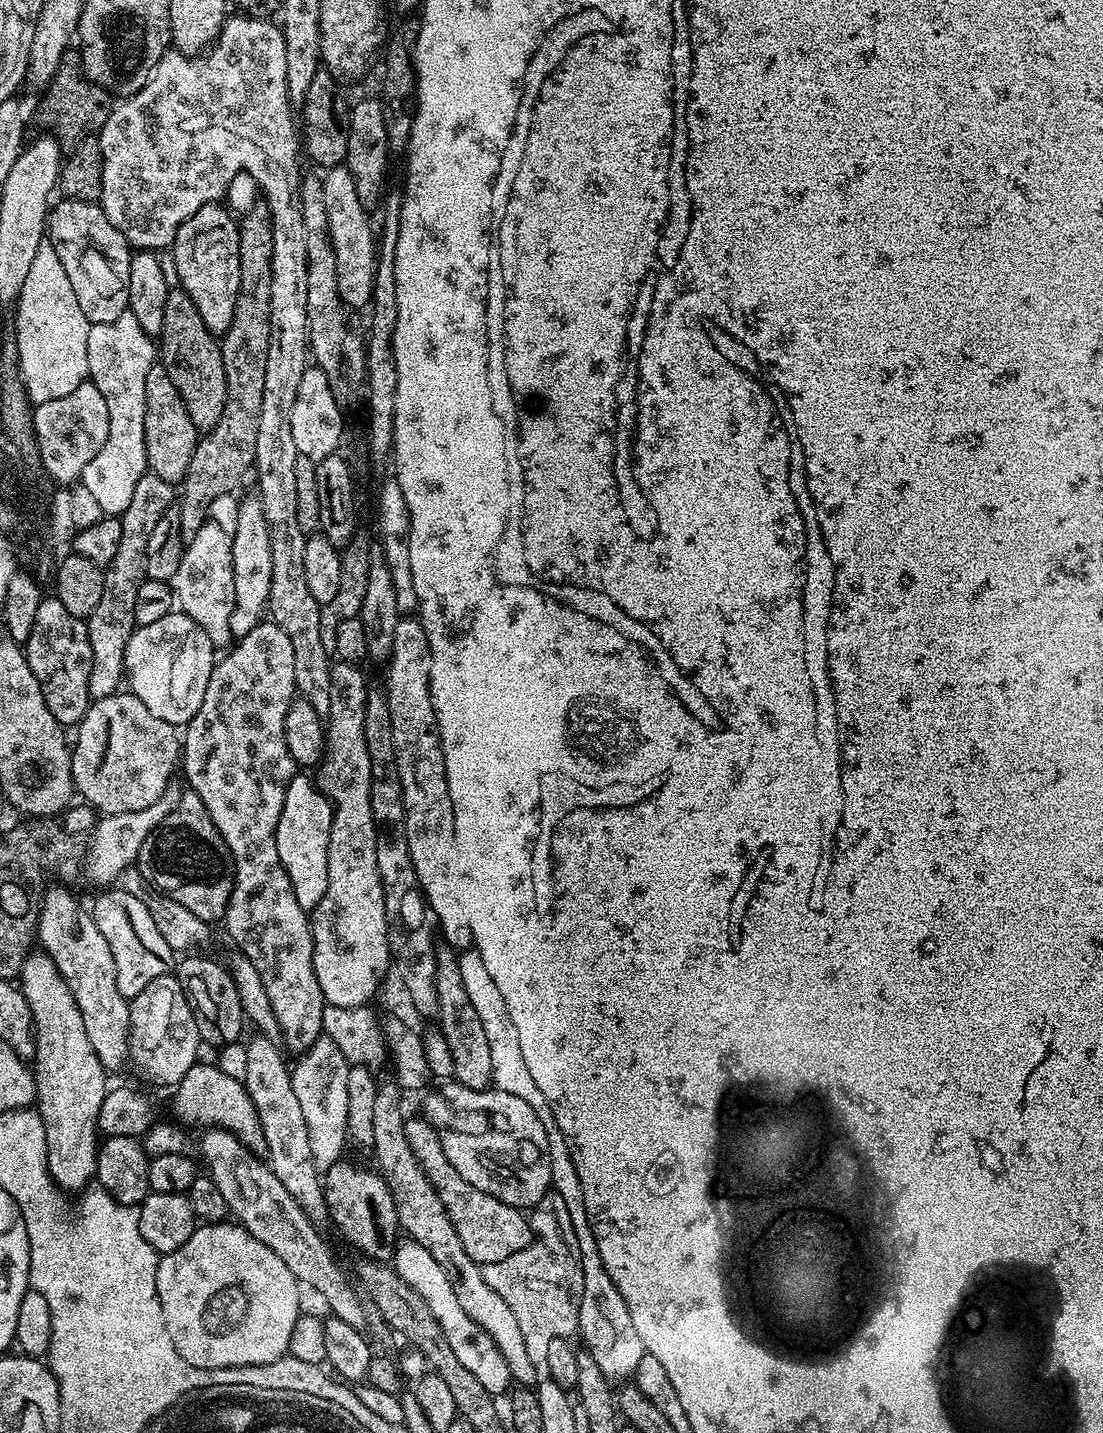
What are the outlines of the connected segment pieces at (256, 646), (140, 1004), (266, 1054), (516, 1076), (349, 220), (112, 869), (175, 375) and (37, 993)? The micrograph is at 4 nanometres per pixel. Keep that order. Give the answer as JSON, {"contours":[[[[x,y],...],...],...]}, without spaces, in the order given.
{"contours":[[[[262,622],[254,626],[250,634],[239,637],[228,650],[212,665],[206,698],[202,698],[198,714],[194,714],[192,721],[183,729],[182,776],[184,772],[188,779],[187,787],[202,798],[202,806],[206,806],[214,826],[218,826],[218,834],[222,834],[232,855],[236,881],[232,884],[223,927],[228,927],[229,938],[240,947],[237,948],[239,955],[252,963],[254,970],[258,970],[258,978],[262,978],[262,986],[266,986],[266,998],[270,998],[274,1018],[278,1018],[283,1047],[288,1052],[301,1054],[314,1046],[323,1033],[325,1003],[322,986],[318,986],[318,978],[314,974],[312,921],[306,909],[298,906],[298,898],[294,898],[294,886],[290,886],[282,858],[278,858],[276,841],[286,786],[298,772],[298,766],[290,758],[290,750],[286,750],[284,737],[286,710],[297,695],[294,646],[290,646],[290,638],[286,638],[277,624]]],[[[168,973],[150,982],[146,989],[129,1001],[131,1030],[128,1036],[129,1061],[150,1079],[162,1084],[174,1086],[189,1072],[190,1066],[196,1063],[196,1047],[201,1040],[197,1022],[189,1006],[179,979]]],[[[259,1034],[253,1035],[253,1037],[252,1041],[248,1040],[245,1043],[247,1067],[243,1083],[251,1096],[251,1101],[254,1102],[256,1113],[259,1116],[259,1124],[262,1126],[263,1137],[266,1138],[267,1163],[275,1177],[282,1182],[282,1186],[285,1186],[290,1196],[298,1202],[300,1209],[312,1222],[315,1224],[325,1223],[328,1217],[328,1207],[325,1205],[323,1181],[319,1171],[315,1168],[312,1150],[308,1141],[308,1129],[300,1102],[298,1102],[294,1090],[292,1090],[289,1065],[286,1066],[282,1056],[283,1051],[275,1041]]],[[[464,950],[459,953],[458,959],[462,986],[466,994],[470,994],[470,1003],[474,1005],[474,1011],[478,1013],[478,1018],[486,1029],[486,1042],[490,1042],[492,1084],[495,1091],[514,1094],[522,1098],[522,1102],[530,1102],[530,1110],[538,1114],[538,1122],[542,1122],[542,1130],[546,1130],[546,1142],[550,1146],[552,1188],[558,1194],[562,1194],[562,1202],[566,1202],[566,1210],[570,1210],[582,1262],[584,1293],[580,1303],[578,1336],[584,1339],[583,1347],[593,1356],[594,1361],[598,1362],[599,1369],[608,1381],[627,1381],[635,1373],[638,1362],[642,1362],[642,1358],[646,1355],[644,1343],[642,1338],[638,1338],[638,1330],[634,1330],[630,1310],[626,1310],[626,1302],[622,1302],[622,1294],[618,1294],[618,1286],[610,1282],[610,1274],[606,1274],[606,1266],[602,1266],[602,1258],[598,1254],[598,1242],[592,1233],[582,1198],[582,1182],[578,1182],[578,1170],[574,1170],[572,1155],[562,1138],[562,1130],[558,1130],[558,1122],[554,1122],[554,1114],[546,1094],[542,1094],[534,1078],[530,1078],[526,1058],[522,1058],[522,1045],[518,1042],[518,1029],[514,1027],[514,1022],[510,1022],[510,1010],[506,1010],[506,1002],[502,1002],[502,994],[498,994],[498,986],[494,986],[494,978],[490,978],[482,962],[482,954],[475,950]]],[[[346,166],[327,169],[323,175],[322,187],[326,198],[328,237],[336,259],[340,297],[344,303],[353,306],[371,305],[372,287],[376,277],[378,236],[374,231],[374,224],[368,221],[369,209],[362,206],[358,198],[358,190],[354,190],[354,178]]],[[[176,782],[169,784],[168,789],[162,794],[162,798],[158,798],[158,802],[154,802],[154,806],[146,806],[146,810],[114,814],[113,816],[101,815],[97,819],[96,828],[91,834],[90,843],[86,849],[88,861],[84,864],[89,878],[94,883],[104,884],[100,886],[115,885],[131,869],[128,867],[131,864],[133,867],[137,863],[142,850],[142,842],[146,842],[146,838],[164,821],[166,814],[170,814],[170,810],[174,810],[174,806],[179,802],[182,788],[178,784]]],[[[179,286],[169,287],[166,294],[166,306],[162,317],[162,330],[158,337],[158,360],[164,365],[166,374],[178,386],[178,394],[182,394],[182,402],[186,402],[186,410],[190,414],[190,422],[194,422],[197,433],[207,434],[222,418],[222,406],[226,406],[226,370],[222,366],[220,340],[210,330],[206,330],[206,322],[202,322],[202,314],[198,314],[198,306],[194,306],[194,298],[186,294]]],[[[43,950],[29,952],[18,977],[18,987],[24,993],[26,1002],[32,1011],[32,1021],[36,1027],[36,1054],[34,1057],[34,1075],[36,1078],[36,1098],[38,1111],[44,1123],[46,1134],[46,1162],[48,1173],[61,1193],[79,1194],[93,1183],[96,1175],[96,1149],[98,1147],[98,1114],[102,1110],[102,1102],[110,1091],[109,1077],[102,1062],[98,1062],[98,1054],[94,1054],[94,1046],[90,1046],[90,1038],[86,1038],[86,1026],[82,1026],[82,1014],[74,1002],[74,994],[70,994],[70,986],[58,974],[58,966]]]]}

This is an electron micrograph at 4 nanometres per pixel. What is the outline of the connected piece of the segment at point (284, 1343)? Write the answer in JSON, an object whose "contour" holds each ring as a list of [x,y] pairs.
{"contour":[[[236,1222],[201,1223],[196,1232],[190,1234],[190,1238],[186,1242],[182,1242],[182,1246],[178,1246],[178,1250],[163,1253],[156,1265],[156,1289],[162,1306],[162,1318],[166,1322],[166,1330],[170,1330],[170,1342],[174,1342],[177,1356],[185,1360],[189,1368],[195,1368],[198,1364],[243,1364],[245,1368],[263,1368],[272,1364],[288,1355],[290,1330],[294,1330],[294,1324],[302,1315],[300,1281],[294,1278],[294,1274],[290,1274],[286,1262],[282,1262],[282,1258],[278,1258],[278,1254],[274,1254],[274,1250],[270,1250],[270,1246],[262,1246],[262,1242],[258,1242],[258,1238],[251,1236]]]}

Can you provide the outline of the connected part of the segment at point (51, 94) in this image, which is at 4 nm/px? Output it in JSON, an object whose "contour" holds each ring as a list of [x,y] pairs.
{"contour":[[[69,50],[62,54],[58,70],[52,75],[47,88],[43,89],[38,100],[38,122],[41,129],[56,137],[61,149],[71,150],[88,136],[99,133],[100,128],[110,118],[114,107],[114,97],[102,86],[98,86],[84,75],[80,65],[80,53]]]}

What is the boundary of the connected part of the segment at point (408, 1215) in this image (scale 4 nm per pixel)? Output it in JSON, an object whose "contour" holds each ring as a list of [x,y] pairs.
{"contour":[[[396,1082],[391,1084],[381,1083],[376,1089],[374,1098],[374,1142],[370,1146],[370,1152],[376,1155],[375,1167],[384,1177],[386,1186],[392,1192],[394,1206],[398,1210],[398,1222],[411,1239],[417,1240],[446,1270],[446,1278],[450,1278],[450,1286],[454,1286],[454,1294],[458,1302],[490,1338],[494,1338],[494,1346],[502,1350],[502,1358],[510,1367],[513,1381],[521,1387],[533,1387],[540,1374],[537,1374],[538,1366],[533,1362],[526,1351],[526,1344],[522,1342],[522,1330],[518,1327],[518,1320],[510,1311],[510,1306],[502,1302],[499,1294],[494,1294],[484,1277],[481,1265],[476,1264],[466,1254],[466,1246],[462,1246],[462,1238],[458,1238],[458,1230],[454,1230],[454,1222],[450,1222],[450,1214],[446,1214],[446,1206],[442,1206],[442,1198],[438,1198],[438,1190],[426,1178],[422,1166],[414,1158],[414,1150],[410,1150],[410,1142],[406,1142],[406,1130],[404,1122],[406,1111],[400,1105],[402,1089]]]}

